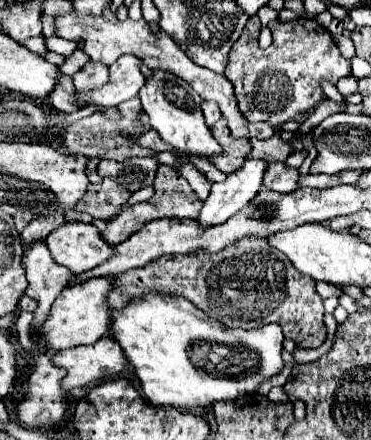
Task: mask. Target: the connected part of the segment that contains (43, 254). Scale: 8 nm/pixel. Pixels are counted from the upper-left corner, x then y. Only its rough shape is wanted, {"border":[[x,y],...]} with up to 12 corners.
{"border":[[46,242],[24,250],[26,294],[38,302],[36,326],[68,286],[70,270],[54,262]]}

